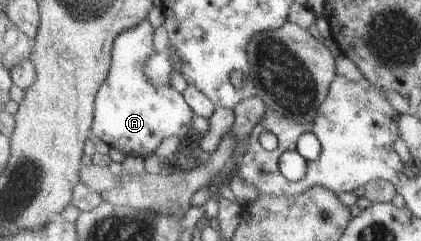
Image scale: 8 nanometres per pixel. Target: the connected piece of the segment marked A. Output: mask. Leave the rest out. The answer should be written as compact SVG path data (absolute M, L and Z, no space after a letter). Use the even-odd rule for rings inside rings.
M145 19L137 26L124 30L117 36L112 52L112 68L107 80L101 86L96 96L96 109L94 112L94 123L92 134L103 140L107 145L119 149L126 156L147 156L169 136L183 138L191 130L193 117L196 112L189 106L185 95L170 85L157 87L144 73L144 65L153 52L153 34L155 26Z

